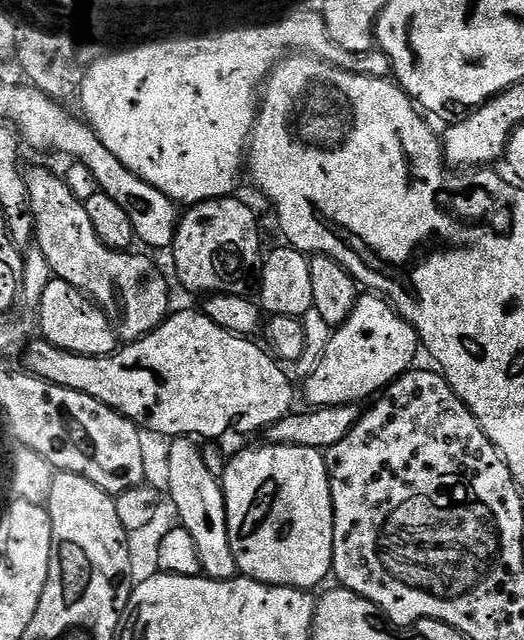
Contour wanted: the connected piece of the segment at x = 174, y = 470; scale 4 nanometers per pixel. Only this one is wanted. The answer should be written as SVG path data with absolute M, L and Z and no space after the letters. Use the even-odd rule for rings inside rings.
M174 438L169 441L170 449L166 452L166 488L168 500L174 503L174 508L178 511L177 523L184 530L188 530L188 535L192 537L192 542L196 542L196 554L200 554L201 575L209 580L233 580L239 575L236 566L236 558L232 554L232 546L228 542L228 522L226 521L226 499L222 493L220 480L212 476L208 466L204 466L202 458L202 448L193 439Z

